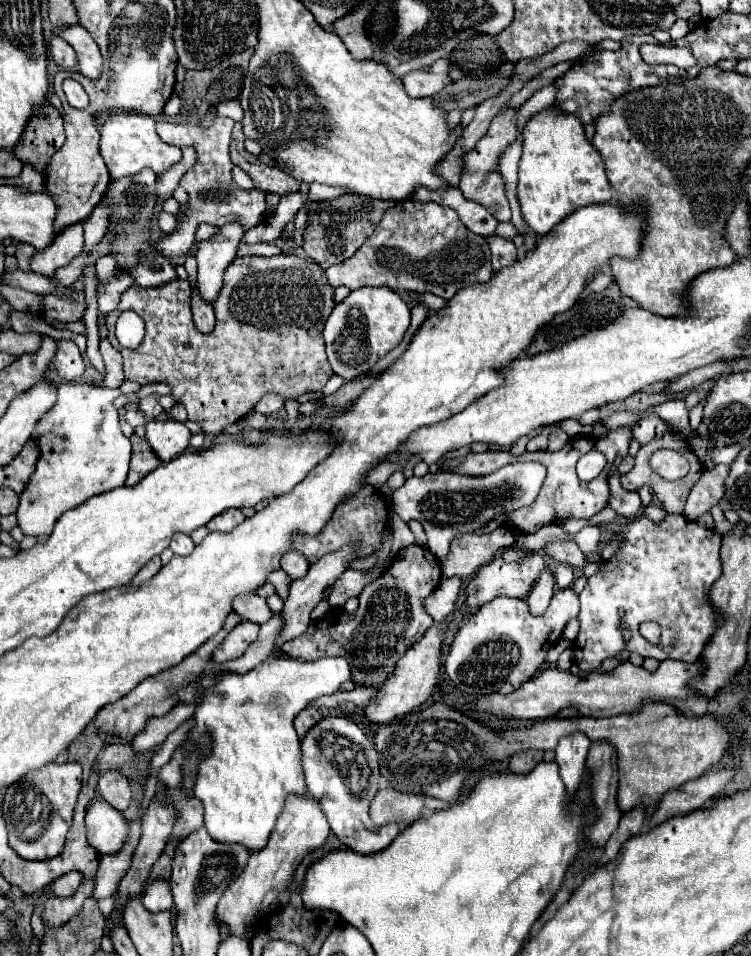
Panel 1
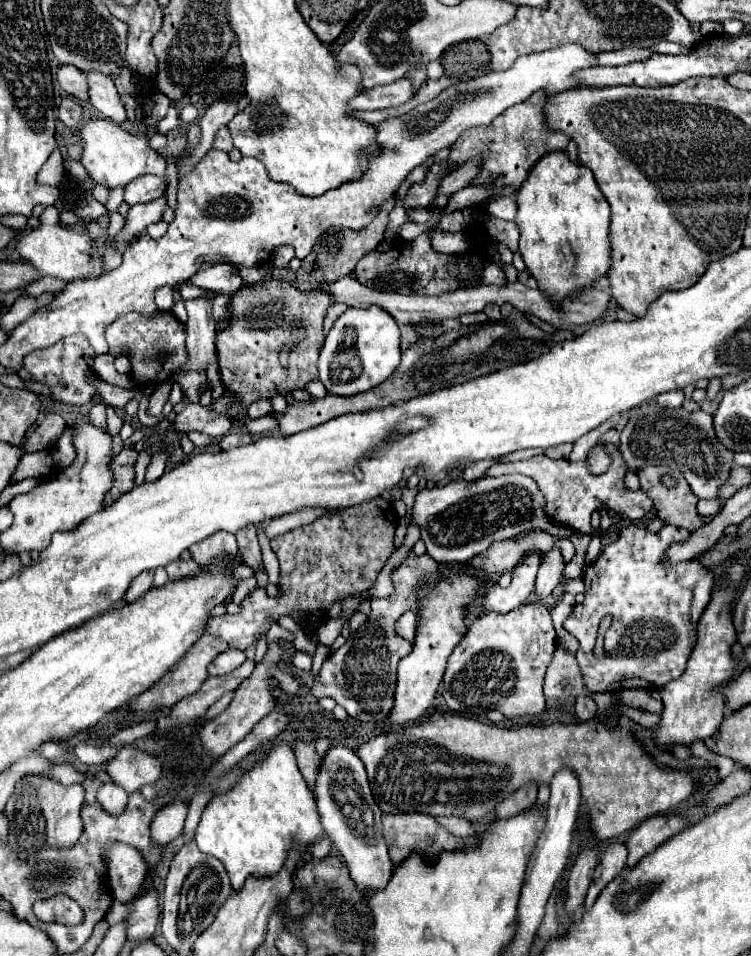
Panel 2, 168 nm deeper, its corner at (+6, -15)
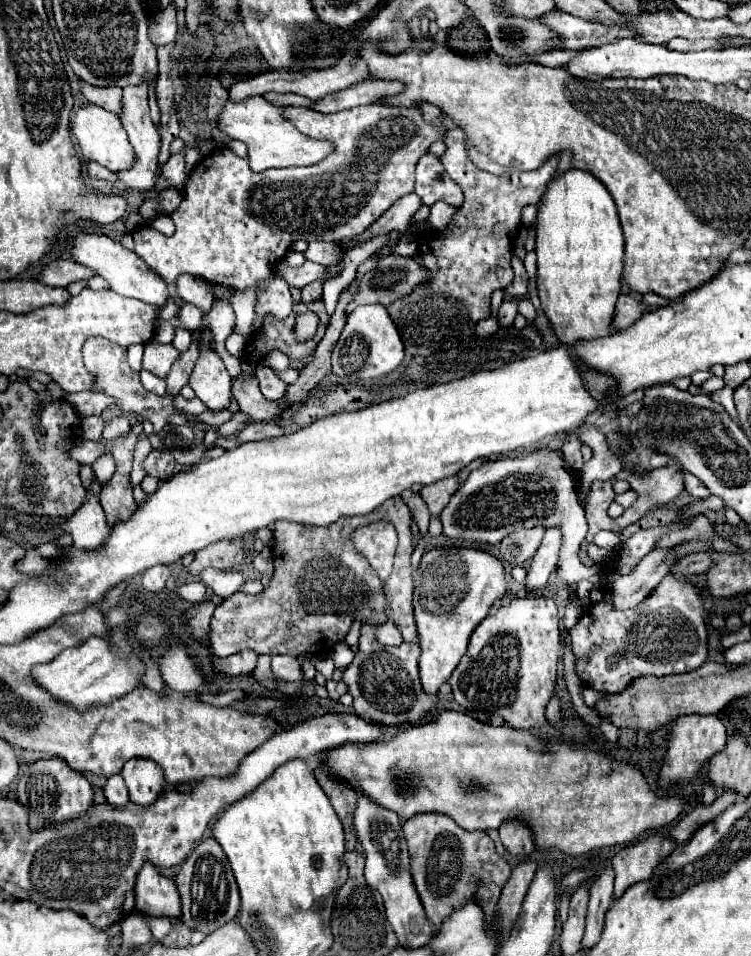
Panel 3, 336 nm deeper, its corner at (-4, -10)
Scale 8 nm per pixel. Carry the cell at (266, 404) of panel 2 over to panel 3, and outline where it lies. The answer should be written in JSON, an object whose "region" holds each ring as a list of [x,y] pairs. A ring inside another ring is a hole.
{"region":[[[261,362],[255,370],[257,374],[257,380],[259,380],[259,388],[261,388],[261,394],[267,398],[267,400],[279,400],[285,396],[285,390],[287,390],[287,384],[273,372],[273,368],[267,366],[267,362]]]}

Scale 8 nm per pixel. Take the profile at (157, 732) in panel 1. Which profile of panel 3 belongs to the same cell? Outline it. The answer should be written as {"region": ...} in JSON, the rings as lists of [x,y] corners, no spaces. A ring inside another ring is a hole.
{"region":[[[143,758],[127,760],[121,770],[121,776],[129,788],[131,802],[141,806],[149,806],[151,802],[155,802],[155,798],[165,788],[163,770],[151,760]]]}

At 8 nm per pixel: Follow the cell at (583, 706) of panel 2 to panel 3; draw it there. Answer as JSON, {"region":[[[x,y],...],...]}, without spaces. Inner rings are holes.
{"region":[[[685,714],[685,716],[679,716],[679,720],[673,720],[667,726],[667,730],[669,730],[669,740],[667,740],[667,756],[661,768],[661,776],[659,776],[661,786],[695,778],[701,764],[707,762],[713,754],[721,752],[727,742],[727,730],[717,714],[709,714],[709,716]]]}

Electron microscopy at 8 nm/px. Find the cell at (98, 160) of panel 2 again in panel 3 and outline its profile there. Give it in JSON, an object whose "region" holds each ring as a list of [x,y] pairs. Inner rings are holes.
{"region":[[[85,104],[75,112],[73,118],[73,134],[79,140],[81,154],[89,162],[99,162],[111,172],[129,170],[135,164],[135,150],[127,138],[127,132],[123,130],[123,124],[117,114],[111,114],[95,104]]]}

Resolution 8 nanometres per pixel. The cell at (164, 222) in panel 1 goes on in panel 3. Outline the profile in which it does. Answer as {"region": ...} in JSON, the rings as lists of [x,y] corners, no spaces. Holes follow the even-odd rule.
{"region":[[[157,216],[153,222],[151,222],[151,228],[155,228],[155,230],[159,230],[161,234],[165,234],[165,236],[171,236],[173,234],[173,230],[175,230],[175,226],[173,226],[173,222],[171,222],[171,218],[169,216]]]}

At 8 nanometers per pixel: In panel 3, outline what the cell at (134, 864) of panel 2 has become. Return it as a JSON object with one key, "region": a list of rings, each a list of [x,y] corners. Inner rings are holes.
{"region":[[[143,862],[137,874],[135,906],[151,916],[181,916],[181,902],[175,882],[159,874],[159,870],[151,862]]]}

